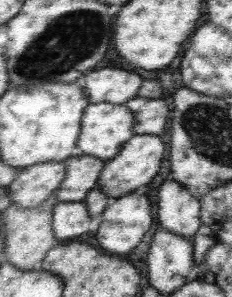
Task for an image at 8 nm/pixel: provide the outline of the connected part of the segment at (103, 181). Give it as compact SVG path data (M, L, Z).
M134 134L123 145L123 148L117 155L105 162L101 173L99 173L97 186L111 200L134 191L139 192L141 186L149 184L153 180L153 176L159 174L163 152L165 152L165 143L161 140L161 136L155 136L155 134Z

